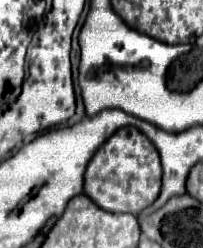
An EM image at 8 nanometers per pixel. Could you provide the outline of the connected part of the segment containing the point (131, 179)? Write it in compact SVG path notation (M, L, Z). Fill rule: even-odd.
M124 126L116 130L92 156L86 168L86 196L100 208L108 212L128 212L138 214L150 206L160 194L162 166L154 144L134 126Z

